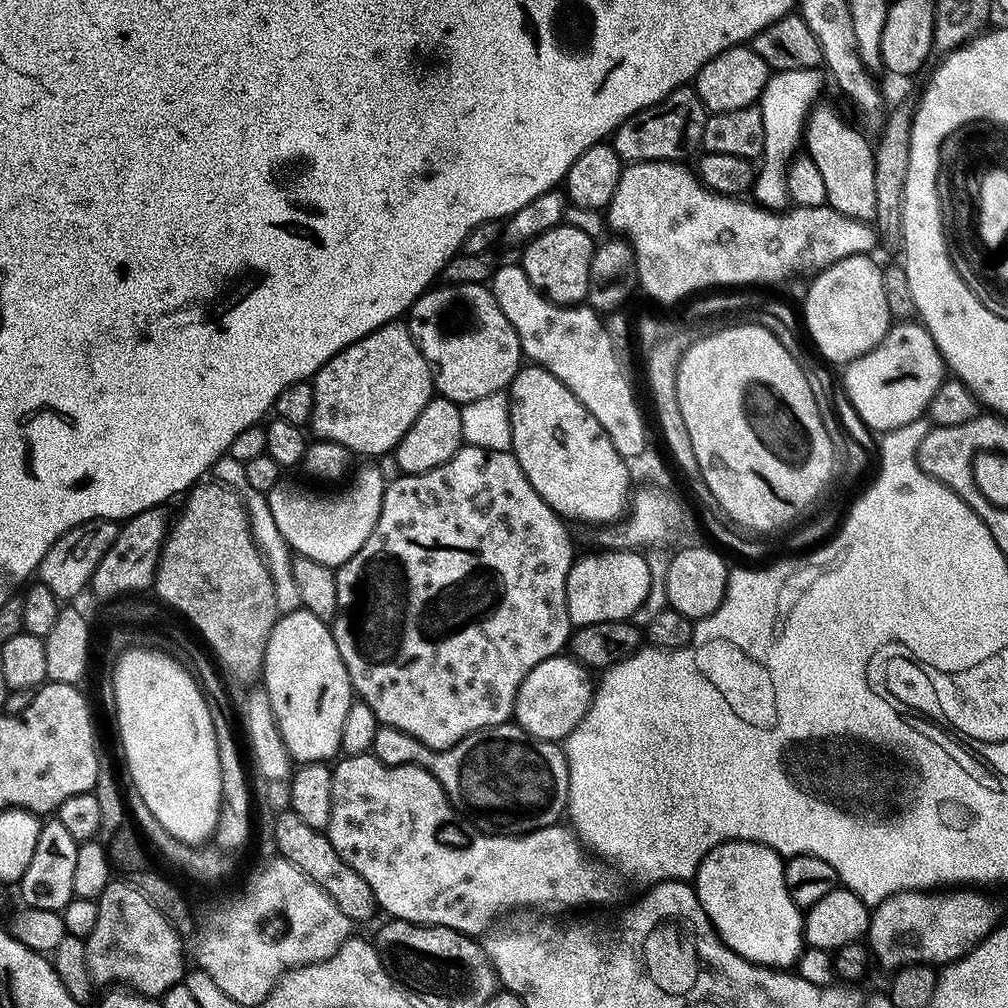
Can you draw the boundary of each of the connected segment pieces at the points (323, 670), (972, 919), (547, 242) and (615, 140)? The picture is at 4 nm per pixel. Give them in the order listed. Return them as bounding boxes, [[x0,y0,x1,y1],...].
[[262,611,354,764],[866,890,996,970],[518,222,596,306],[610,86,710,162]]

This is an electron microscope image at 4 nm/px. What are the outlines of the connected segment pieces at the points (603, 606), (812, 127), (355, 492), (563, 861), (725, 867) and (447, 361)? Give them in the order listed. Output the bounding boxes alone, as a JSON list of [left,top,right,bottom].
[[566,550,652,625],[802,103,878,221],[266,468,386,570],[326,754,621,938],[694,840,806,970],[406,283,522,406]]

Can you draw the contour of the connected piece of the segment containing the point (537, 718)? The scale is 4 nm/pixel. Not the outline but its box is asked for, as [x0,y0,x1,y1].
[514,654,594,741]

